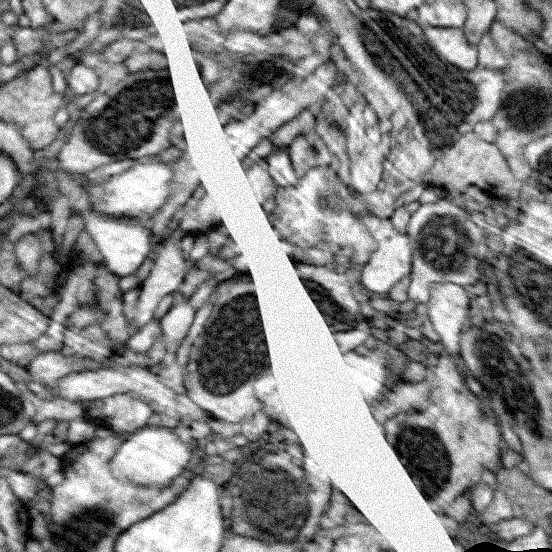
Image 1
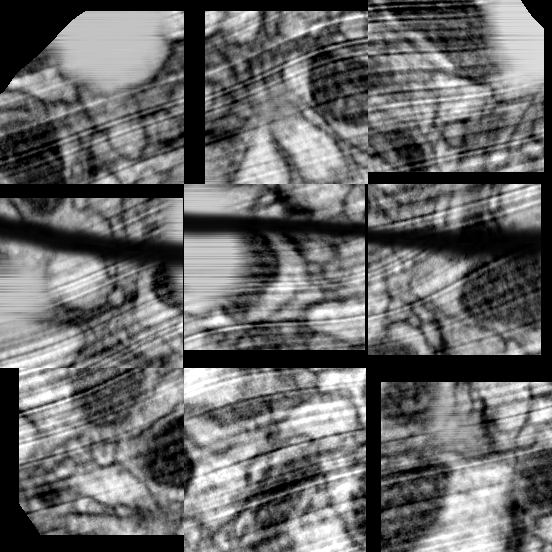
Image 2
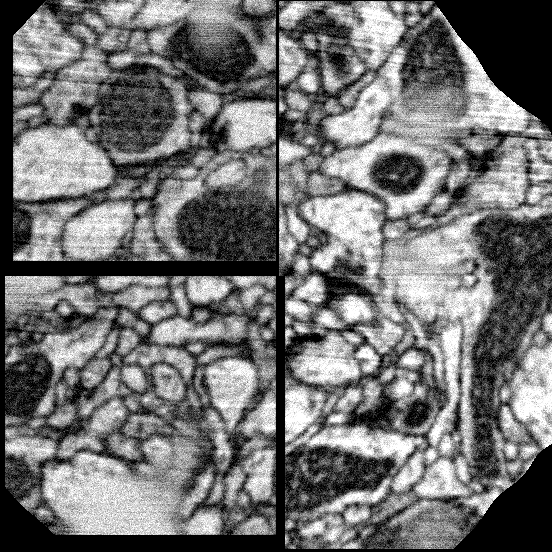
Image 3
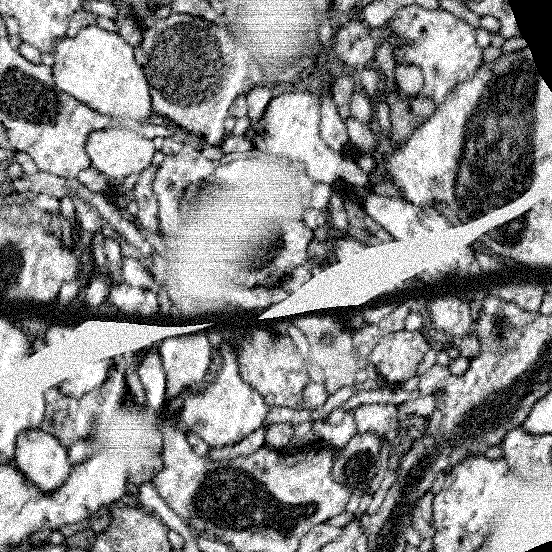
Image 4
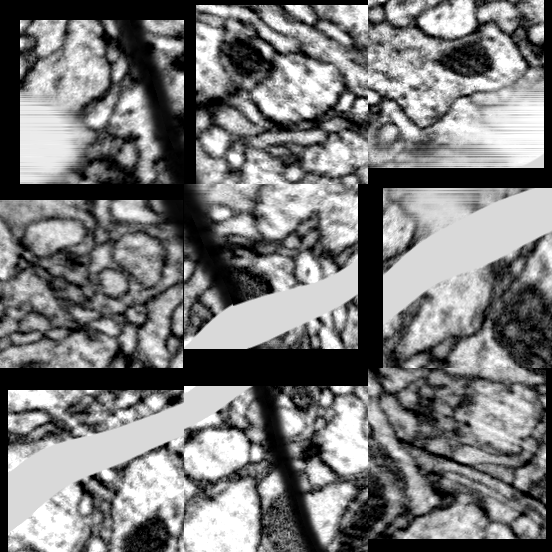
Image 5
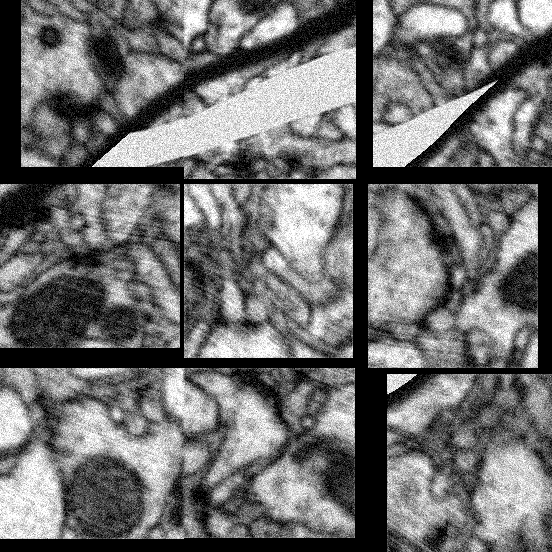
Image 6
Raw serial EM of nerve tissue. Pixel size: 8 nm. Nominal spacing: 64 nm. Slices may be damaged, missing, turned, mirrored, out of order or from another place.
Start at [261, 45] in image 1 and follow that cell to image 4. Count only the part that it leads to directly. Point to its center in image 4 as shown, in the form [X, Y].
[318, 536]

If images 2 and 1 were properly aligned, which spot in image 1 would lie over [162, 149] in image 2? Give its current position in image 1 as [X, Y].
[55, 301]

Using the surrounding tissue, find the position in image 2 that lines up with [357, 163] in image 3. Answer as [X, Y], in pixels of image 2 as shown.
[356, 390]

